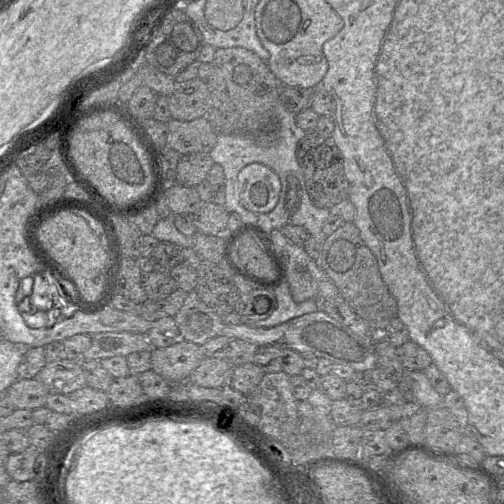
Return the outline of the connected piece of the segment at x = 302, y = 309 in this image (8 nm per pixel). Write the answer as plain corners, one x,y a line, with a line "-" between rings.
287,282
282,283
275,290
277,307
270,317
265,320
259,320
249,325
258,328
271,328
285,323
293,318
315,312
319,309
319,303
316,300
307,300
297,303
293,300

